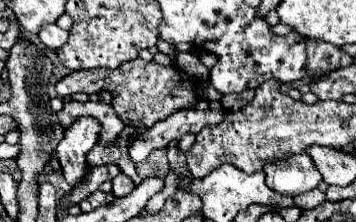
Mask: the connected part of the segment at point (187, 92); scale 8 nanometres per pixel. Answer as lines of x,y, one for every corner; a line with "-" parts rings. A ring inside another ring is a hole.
131,59
117,69
81,69
71,71
67,77
63,77
55,87
61,97
73,95
73,93
99,93
101,89
109,89
113,95
113,107
117,117
127,125
133,127
135,133
129,137
129,147
133,141
137,141
139,135
149,131
157,121
167,119
171,113
179,109
193,109
199,101
199,79
183,73
177,65
159,65
155,61
143,61
143,59

